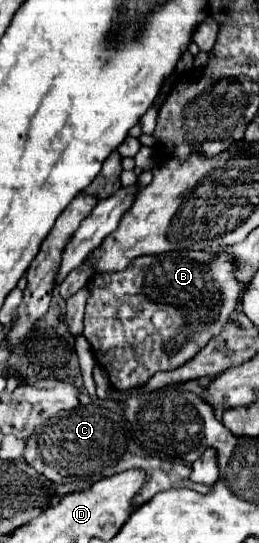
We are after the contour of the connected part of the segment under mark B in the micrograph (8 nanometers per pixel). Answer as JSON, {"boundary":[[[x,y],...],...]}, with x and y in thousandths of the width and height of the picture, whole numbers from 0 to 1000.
{"boundary":[[[695,462],[695,466],[618,466],[618,470],[548,470],[533,477],[517,477],[479,503],[471,499],[432,499],[432,503],[371,503],[347,517],[347,547],[332,558],[332,584],[324,584],[324,621],[340,624],[355,650],[371,657],[371,669],[417,687],[425,709],[440,713],[440,720],[502,720],[517,713],[556,713],[564,698],[579,698],[595,687],[610,683],[672,683],[687,680],[703,669],[734,665],[826,617],[849,613],[849,606],[865,602],[865,595],[880,591],[888,576],[911,569],[919,562],[919,547],[934,540],[927,521],[903,514],[896,503],[903,488],[888,481],[888,473],[873,466],[842,466],[842,470],[811,470],[795,462]]]}

